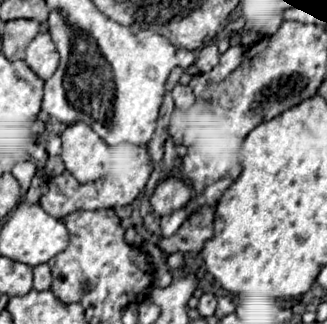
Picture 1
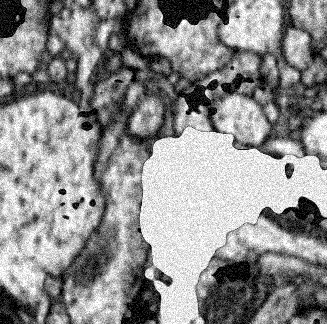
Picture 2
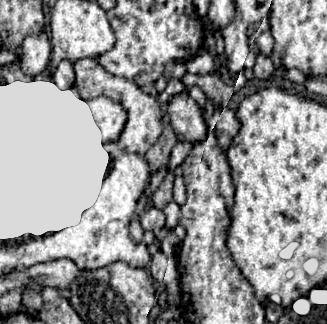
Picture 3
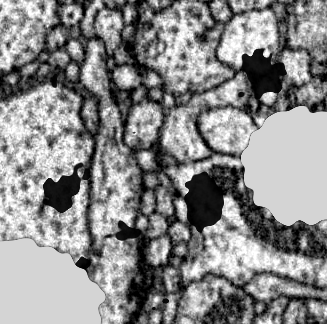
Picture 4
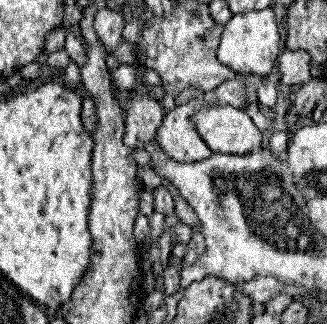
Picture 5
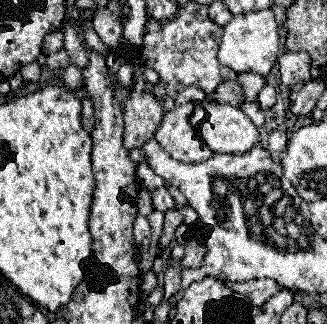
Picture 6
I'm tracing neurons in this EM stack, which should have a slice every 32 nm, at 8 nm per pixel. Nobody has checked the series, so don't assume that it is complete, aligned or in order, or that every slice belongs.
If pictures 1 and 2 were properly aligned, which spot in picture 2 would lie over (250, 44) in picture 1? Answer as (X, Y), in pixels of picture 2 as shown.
(142, 291)

